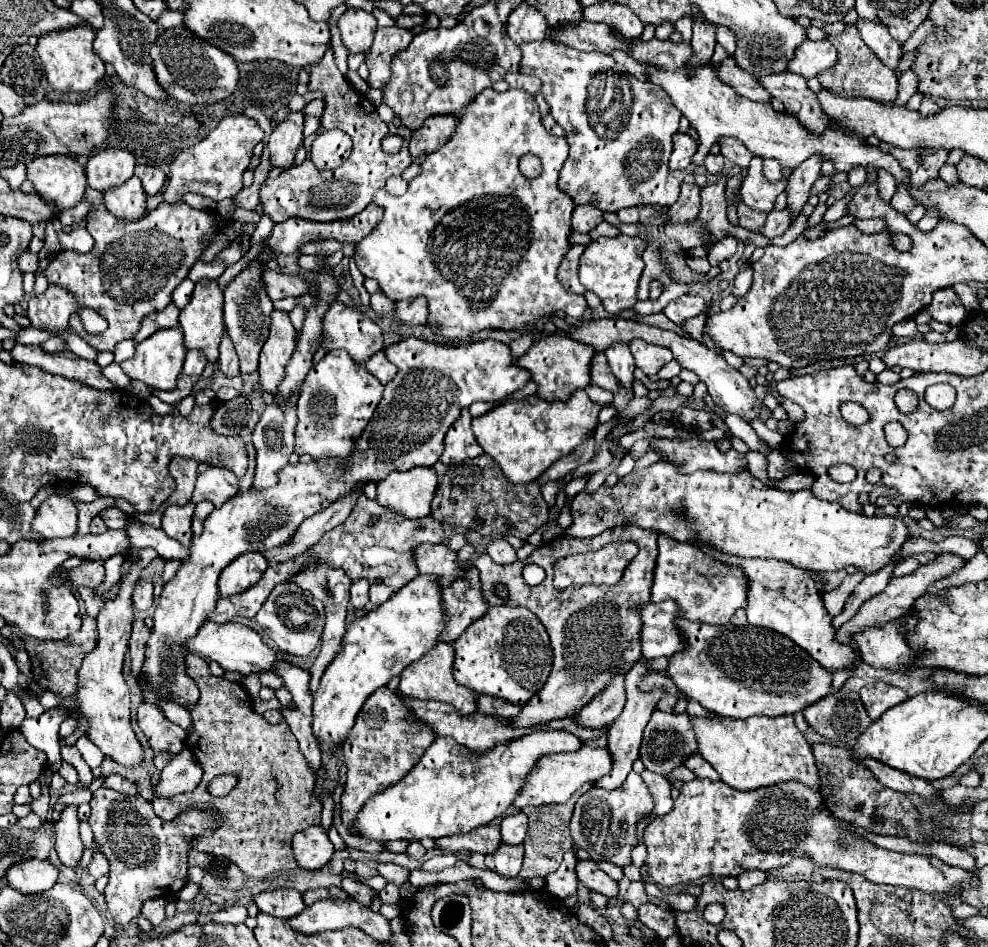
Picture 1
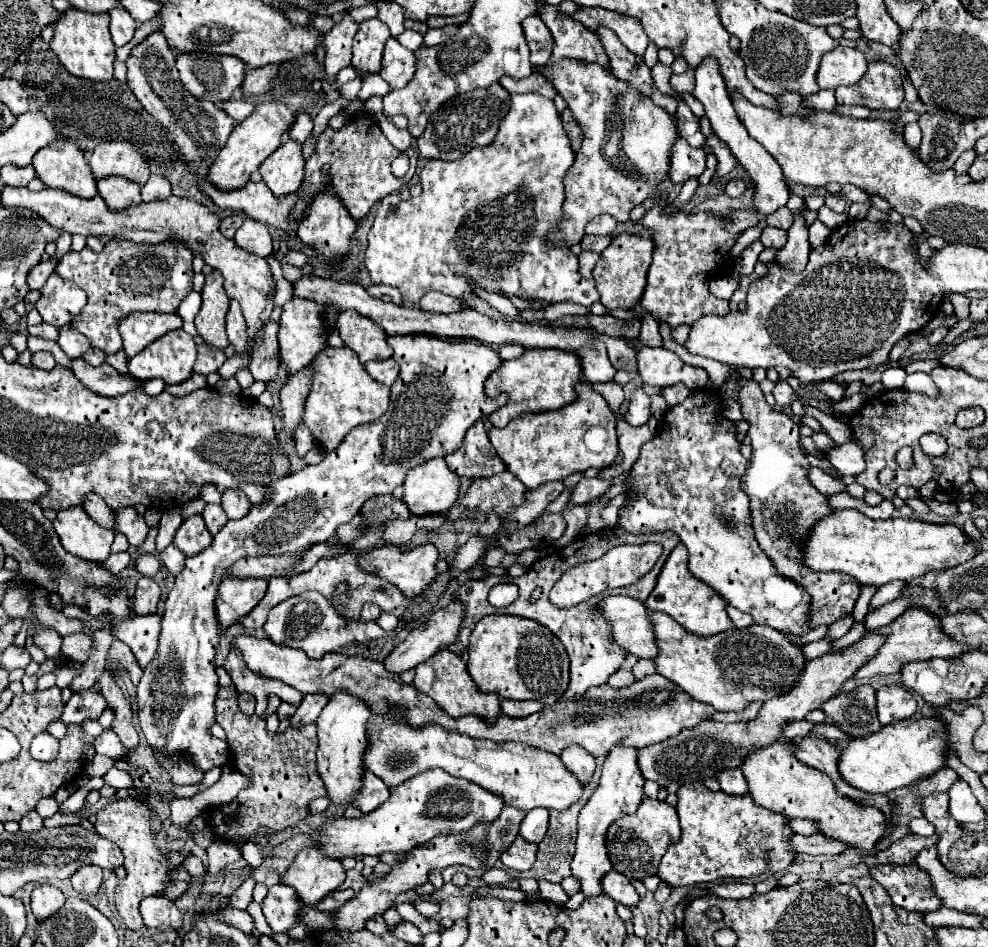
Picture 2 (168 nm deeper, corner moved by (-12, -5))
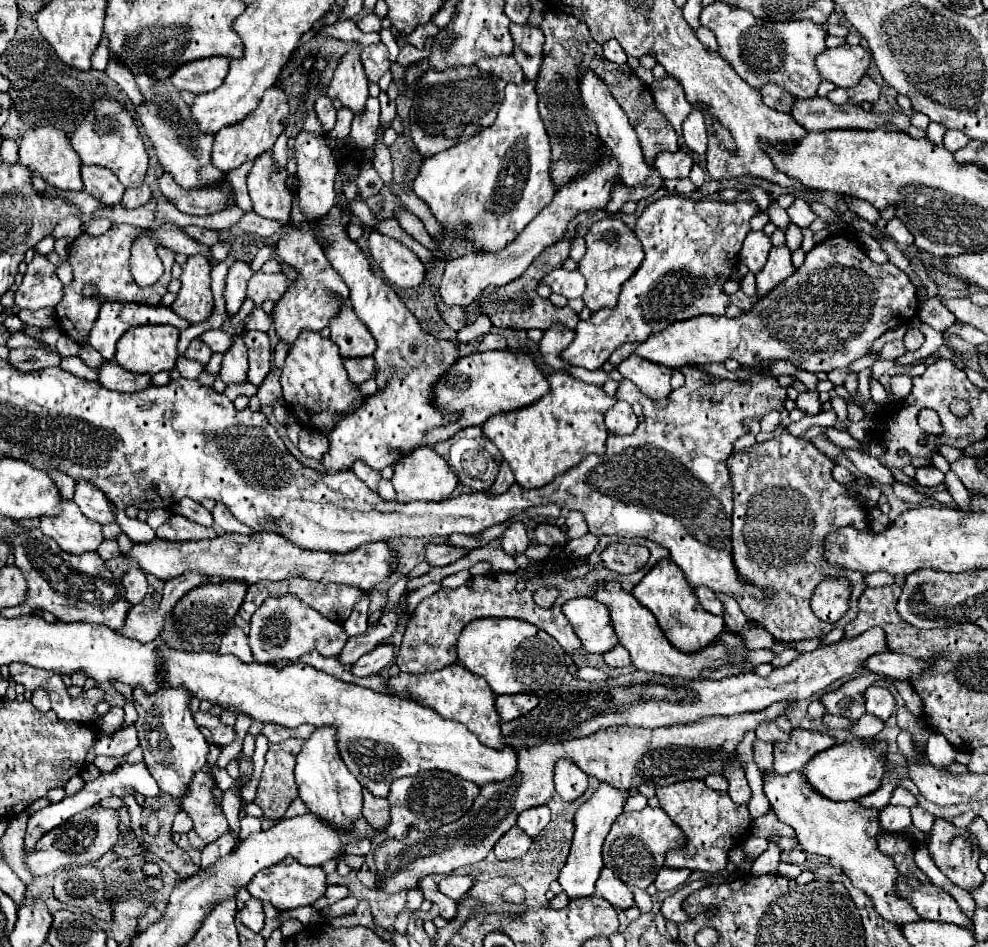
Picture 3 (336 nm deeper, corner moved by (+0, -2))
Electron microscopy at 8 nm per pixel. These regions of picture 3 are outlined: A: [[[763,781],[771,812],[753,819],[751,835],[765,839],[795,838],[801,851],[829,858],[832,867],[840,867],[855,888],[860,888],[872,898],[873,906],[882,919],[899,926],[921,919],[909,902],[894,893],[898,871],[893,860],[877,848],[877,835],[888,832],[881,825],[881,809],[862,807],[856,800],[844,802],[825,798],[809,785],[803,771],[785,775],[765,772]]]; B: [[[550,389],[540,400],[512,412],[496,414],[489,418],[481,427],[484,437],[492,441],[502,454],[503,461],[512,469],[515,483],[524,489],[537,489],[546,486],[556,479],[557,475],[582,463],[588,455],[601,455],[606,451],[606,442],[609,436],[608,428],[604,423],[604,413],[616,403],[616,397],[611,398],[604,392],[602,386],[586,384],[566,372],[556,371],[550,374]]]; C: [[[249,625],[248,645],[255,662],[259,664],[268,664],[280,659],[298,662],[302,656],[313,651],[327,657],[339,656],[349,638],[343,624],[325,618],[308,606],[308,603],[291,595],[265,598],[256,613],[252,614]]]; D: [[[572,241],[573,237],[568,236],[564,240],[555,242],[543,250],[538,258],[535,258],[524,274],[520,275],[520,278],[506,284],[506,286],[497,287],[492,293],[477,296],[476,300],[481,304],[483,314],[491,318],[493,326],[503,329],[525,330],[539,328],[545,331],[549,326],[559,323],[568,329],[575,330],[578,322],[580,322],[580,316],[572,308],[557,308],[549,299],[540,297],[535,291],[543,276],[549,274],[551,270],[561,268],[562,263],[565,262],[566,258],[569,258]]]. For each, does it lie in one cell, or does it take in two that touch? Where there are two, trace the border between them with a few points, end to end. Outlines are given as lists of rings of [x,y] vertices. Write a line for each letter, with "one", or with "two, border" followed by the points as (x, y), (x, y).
A: two, border (771, 812), (789, 825), (797, 838)
B: one
C: one
D: one

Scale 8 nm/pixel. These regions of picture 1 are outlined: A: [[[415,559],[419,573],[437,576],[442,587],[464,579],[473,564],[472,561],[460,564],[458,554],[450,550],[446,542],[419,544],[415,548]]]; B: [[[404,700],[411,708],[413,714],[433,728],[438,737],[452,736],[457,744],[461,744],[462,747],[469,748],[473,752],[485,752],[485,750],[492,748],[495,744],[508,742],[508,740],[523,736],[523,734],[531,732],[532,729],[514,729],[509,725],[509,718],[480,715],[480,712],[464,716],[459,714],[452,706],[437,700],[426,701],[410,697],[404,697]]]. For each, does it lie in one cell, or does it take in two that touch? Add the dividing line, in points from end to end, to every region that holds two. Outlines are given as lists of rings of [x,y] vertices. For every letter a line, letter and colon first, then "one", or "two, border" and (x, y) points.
A: one
B: one

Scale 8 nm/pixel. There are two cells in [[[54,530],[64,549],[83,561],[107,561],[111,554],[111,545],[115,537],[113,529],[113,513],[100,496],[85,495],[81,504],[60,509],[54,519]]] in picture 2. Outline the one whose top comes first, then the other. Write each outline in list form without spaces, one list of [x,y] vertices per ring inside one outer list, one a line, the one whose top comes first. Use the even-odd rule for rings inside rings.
[[[95,494],[85,495],[83,502],[81,502],[81,508],[84,508],[93,521],[98,522],[102,526],[107,528],[113,528],[113,513],[111,508],[105,504],[105,501],[100,496]]]
[[[81,504],[58,510],[53,524],[62,546],[71,555],[101,563],[110,557],[115,529],[93,521]]]

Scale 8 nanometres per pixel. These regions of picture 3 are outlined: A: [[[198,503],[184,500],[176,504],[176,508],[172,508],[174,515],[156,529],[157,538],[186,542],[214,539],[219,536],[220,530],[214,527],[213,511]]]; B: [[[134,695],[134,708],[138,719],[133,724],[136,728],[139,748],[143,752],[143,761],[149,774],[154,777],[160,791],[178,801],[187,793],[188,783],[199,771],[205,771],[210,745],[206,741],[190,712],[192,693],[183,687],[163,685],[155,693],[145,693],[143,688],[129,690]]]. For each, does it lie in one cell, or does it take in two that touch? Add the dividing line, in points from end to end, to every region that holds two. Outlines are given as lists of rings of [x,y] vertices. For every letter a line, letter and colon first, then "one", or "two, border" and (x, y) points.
A: two, border (174, 514), (185, 516), (202, 525), (213, 526)
B: one

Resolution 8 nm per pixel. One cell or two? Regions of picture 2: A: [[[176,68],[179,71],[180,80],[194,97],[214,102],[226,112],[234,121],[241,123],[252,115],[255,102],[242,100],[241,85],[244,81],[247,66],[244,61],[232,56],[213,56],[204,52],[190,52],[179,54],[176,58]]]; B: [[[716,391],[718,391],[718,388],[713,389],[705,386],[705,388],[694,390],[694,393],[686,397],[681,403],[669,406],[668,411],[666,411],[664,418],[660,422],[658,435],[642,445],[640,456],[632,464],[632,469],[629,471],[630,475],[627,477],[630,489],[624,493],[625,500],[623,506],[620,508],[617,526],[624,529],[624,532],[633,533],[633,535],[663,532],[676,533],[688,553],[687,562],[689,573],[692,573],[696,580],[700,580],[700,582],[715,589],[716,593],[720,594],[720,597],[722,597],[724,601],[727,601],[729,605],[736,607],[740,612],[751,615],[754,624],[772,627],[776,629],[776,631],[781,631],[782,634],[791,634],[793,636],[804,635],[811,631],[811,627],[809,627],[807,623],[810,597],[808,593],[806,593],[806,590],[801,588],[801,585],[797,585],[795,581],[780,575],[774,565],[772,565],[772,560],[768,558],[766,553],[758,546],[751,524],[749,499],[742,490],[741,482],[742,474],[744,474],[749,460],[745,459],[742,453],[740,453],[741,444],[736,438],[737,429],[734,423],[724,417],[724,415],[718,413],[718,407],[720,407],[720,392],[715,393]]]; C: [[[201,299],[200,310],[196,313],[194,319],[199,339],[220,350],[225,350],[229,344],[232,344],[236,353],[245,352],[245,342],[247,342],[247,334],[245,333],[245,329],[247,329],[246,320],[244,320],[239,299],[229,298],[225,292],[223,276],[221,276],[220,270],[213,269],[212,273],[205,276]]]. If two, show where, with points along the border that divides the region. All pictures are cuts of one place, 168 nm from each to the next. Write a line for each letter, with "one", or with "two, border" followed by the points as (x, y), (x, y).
A: two, border (240, 89), (238, 88), (229, 98), (217, 102)
B: one
C: two, border (231, 298), (224, 321), (229, 343)

